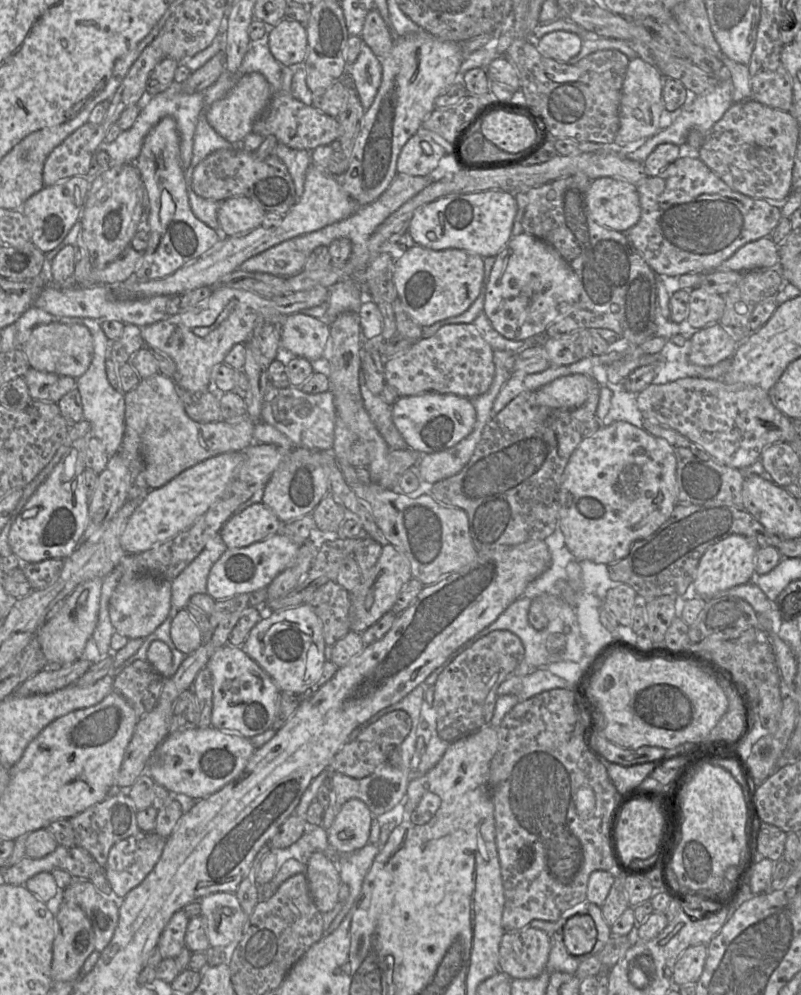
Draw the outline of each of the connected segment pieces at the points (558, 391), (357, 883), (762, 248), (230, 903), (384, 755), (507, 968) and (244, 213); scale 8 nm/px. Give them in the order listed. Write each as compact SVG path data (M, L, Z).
M585 374L559 377L536 391L537 401L551 408L575 409L587 399L596 381Z
M366 844L363 848L352 853L340 853L338 871L340 879L349 887L349 896L341 906L353 907L362 889L366 874L372 866L375 857L380 852L377 845Z
M762 237L746 243L716 270L745 272L752 269L778 268L779 245L772 237Z
M217 892L202 897L200 900L201 913L205 933L210 947L224 948L230 943L238 943L242 937L248 915L243 911L235 893Z
M395 710L381 716L374 723L364 727L356 737L341 747L333 757L328 770L357 779L370 776L380 766L389 762L391 754L398 750L411 728L411 717L404 710Z
M529 925L503 934L499 969L512 979L537 977L545 969L551 947L550 936Z
M244 196L222 201L217 214L222 236L231 237L260 227L265 214L253 200Z

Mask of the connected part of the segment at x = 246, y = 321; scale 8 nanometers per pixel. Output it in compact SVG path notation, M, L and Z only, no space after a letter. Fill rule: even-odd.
M321 286L272 299L246 290L221 287L194 308L140 327L140 331L148 348L165 353L175 362L175 384L200 395L207 391L213 369L223 363L234 345L246 342L253 329L265 318L299 313L326 303L328 297L329 288Z

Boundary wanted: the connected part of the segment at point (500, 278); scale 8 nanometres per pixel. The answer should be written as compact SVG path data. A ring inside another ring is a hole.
M525 232L512 236L495 256L486 287L483 312L494 329L510 340L545 335L547 327L574 311L581 294L580 280L547 242Z

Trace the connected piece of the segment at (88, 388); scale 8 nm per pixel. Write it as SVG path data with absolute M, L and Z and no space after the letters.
M72 317L63 324L78 324L85 326L91 333L94 343L93 358L87 371L76 378L76 389L79 391L84 420L90 423L92 436L96 437L105 447L108 457L120 450L125 433L125 398L124 392L116 391L109 383L105 370L107 348L110 340L104 334L100 323L91 318Z

